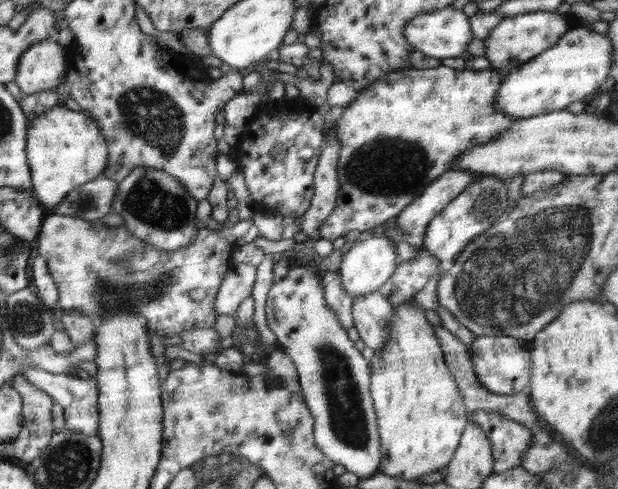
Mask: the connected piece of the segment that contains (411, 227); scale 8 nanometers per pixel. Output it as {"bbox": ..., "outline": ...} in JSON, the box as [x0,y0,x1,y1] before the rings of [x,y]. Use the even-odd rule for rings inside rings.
{"bbox":[397,170,490,235],"outline":[[[453,170],[446,172],[445,174],[442,174],[437,180],[434,180],[426,189],[425,192],[420,194],[416,200],[410,202],[400,214],[397,216],[397,224],[398,228],[404,231],[404,234],[410,235],[412,232],[416,232],[417,226],[428,226],[428,223],[435,217],[438,216],[438,213],[441,212],[441,210],[451,201],[454,200],[455,196],[458,196],[458,194],[462,193],[463,191],[467,190],[467,187],[470,187],[473,183],[476,183],[477,181],[480,181],[484,176],[490,176],[485,175],[484,173],[478,173],[478,172],[467,172],[466,170]]]}

